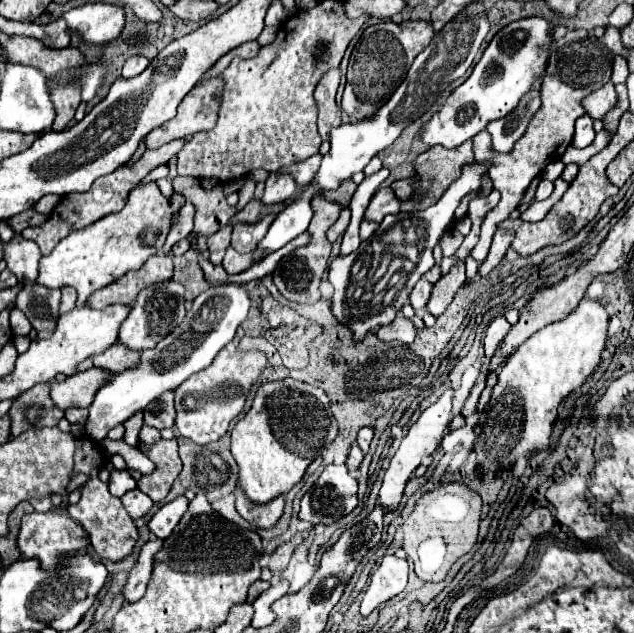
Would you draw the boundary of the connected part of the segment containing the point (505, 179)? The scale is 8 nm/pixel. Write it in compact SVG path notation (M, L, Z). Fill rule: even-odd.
M587 29L567 31L567 35L563 35L561 39L555 41L549 63L547 63L547 71L543 77L543 89L541 89L543 105L535 113L535 117L531 119L527 133L515 143L513 151L507 155L493 151L491 135L487 131L481 131L473 137L475 159L493 163L489 177L493 181L493 187L501 193L499 205L487 213L487 217L481 225L481 239L471 251L471 257L477 263L483 263L487 253L489 253L495 225L511 215L511 211L523 199L523 193L529 187L529 183L537 175L543 173L547 163L561 159L565 149L571 145L575 121L577 121L577 117L581 117L585 113L581 107L581 99L585 95L597 91L601 85L605 85L611 79L611 61L613 61L613 53L601 45L601 41L593 35L593 31L587 31Z

